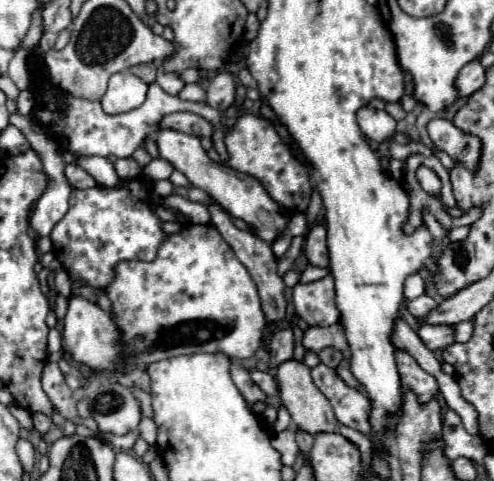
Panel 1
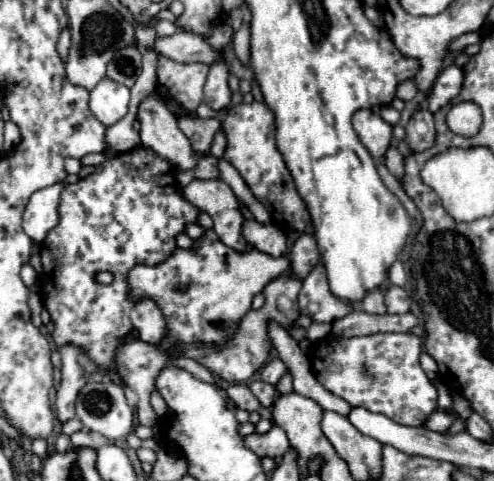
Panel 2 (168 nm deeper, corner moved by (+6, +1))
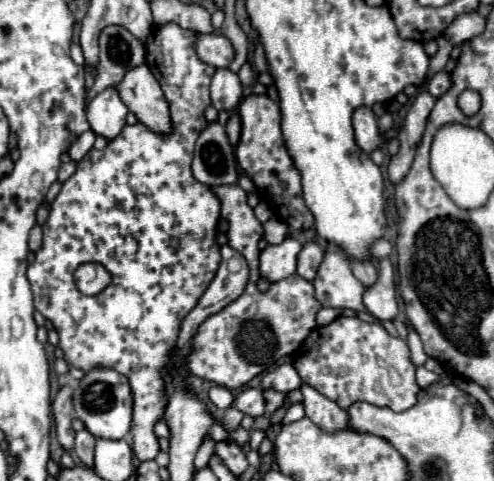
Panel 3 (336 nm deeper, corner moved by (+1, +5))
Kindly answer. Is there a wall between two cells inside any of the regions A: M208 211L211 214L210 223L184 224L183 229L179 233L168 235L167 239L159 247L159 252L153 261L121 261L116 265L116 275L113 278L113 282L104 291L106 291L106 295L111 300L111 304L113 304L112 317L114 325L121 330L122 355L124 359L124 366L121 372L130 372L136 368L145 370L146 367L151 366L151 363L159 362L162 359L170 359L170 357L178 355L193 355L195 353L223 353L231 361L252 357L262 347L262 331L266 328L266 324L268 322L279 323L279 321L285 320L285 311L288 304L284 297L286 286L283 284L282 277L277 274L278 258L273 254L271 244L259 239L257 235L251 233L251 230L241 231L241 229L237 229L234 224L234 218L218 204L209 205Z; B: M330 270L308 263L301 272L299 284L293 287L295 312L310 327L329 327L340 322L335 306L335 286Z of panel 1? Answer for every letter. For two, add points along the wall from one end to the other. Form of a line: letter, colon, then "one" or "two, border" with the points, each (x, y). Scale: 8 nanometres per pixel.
A: two, border (209, 223), (218, 230), (255, 283), (262, 312), (267, 322)
B: two, border (329, 274), (310, 282), (299, 282)

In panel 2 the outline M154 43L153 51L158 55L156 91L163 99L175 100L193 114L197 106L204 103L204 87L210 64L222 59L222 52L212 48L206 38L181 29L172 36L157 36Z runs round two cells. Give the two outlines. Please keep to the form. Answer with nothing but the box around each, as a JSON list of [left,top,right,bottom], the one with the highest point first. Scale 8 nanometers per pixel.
[[153,29,222,65],[156,56,210,113]]

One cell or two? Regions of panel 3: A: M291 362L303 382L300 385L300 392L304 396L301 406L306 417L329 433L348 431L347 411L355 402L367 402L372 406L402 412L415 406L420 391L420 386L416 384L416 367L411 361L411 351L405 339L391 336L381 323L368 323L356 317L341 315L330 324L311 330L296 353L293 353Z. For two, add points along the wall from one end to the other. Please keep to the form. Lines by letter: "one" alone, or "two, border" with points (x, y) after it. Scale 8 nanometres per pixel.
A: two, border (302, 383), (311, 385), (346, 411)

